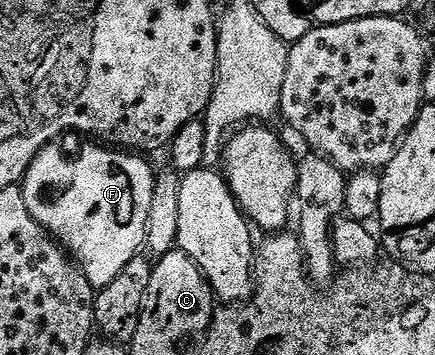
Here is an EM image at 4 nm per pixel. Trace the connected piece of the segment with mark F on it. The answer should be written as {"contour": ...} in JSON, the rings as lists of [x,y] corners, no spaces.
{"contour":[[[56,145],[42,148],[24,174],[22,190],[32,219],[38,221],[71,255],[92,287],[99,289],[116,280],[122,269],[137,258],[145,246],[146,223],[154,201],[157,172],[152,171],[143,154],[113,149],[108,145],[92,146],[96,147],[86,148],[77,159],[67,159]]]}

